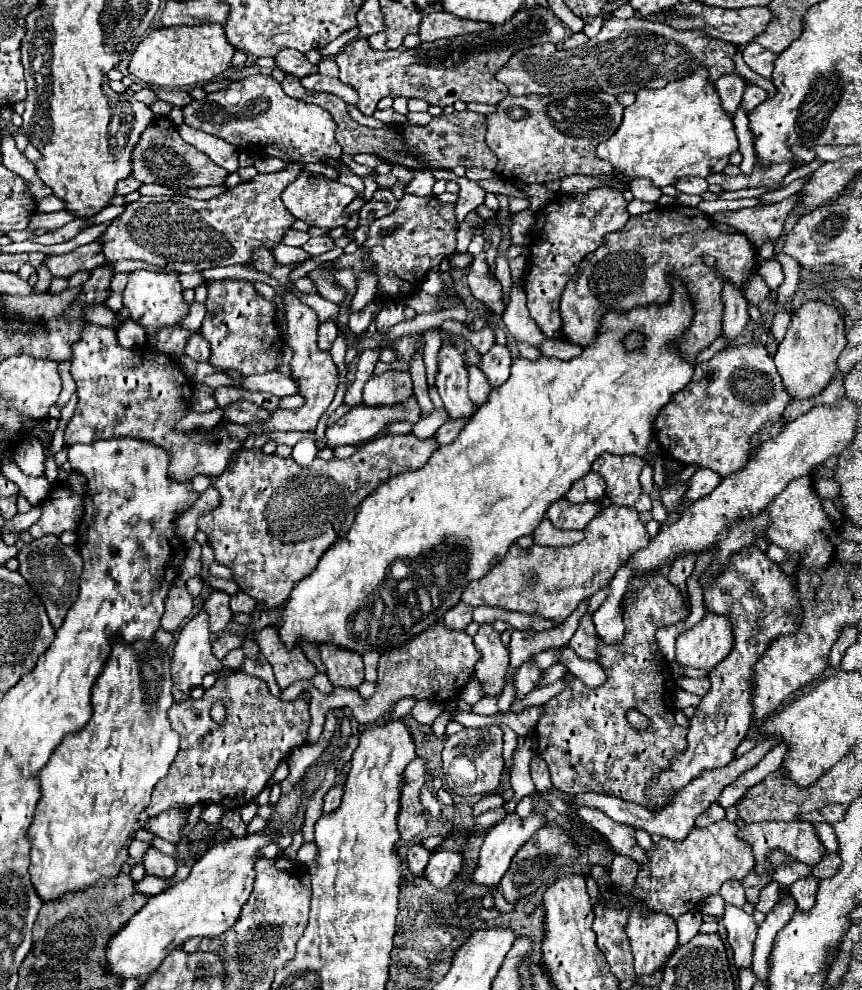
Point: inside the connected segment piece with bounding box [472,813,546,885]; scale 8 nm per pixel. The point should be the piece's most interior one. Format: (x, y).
(502, 842)

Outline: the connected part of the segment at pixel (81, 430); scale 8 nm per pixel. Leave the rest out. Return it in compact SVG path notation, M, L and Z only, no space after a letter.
M86 325L82 339L74 343L72 377L78 385L78 407L66 427L66 445L94 443L112 437L146 439L170 453L168 475L176 481L186 481L196 475L220 475L232 451L240 449L250 431L242 425L232 425L218 435L174 431L176 423L190 411L192 381L172 361L172 357L152 349L124 349L118 343L116 331L110 327Z

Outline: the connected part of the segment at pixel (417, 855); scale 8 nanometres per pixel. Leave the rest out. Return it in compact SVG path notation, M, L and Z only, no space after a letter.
M412 845L410 847L410 851L408 851L408 857L406 857L406 861L408 861L408 871L414 875L414 877L418 877L418 875L422 875L424 873L424 869L426 869L426 865L428 865L428 859L430 859L430 851L426 851L422 845Z

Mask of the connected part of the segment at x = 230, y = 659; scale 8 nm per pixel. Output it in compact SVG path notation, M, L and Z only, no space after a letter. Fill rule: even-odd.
M242 648L234 649L222 659L223 668L228 670L236 670L244 662L245 655Z

